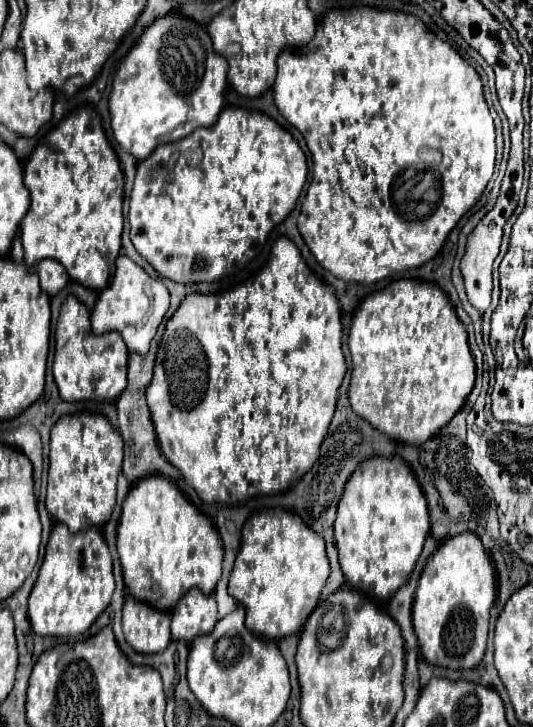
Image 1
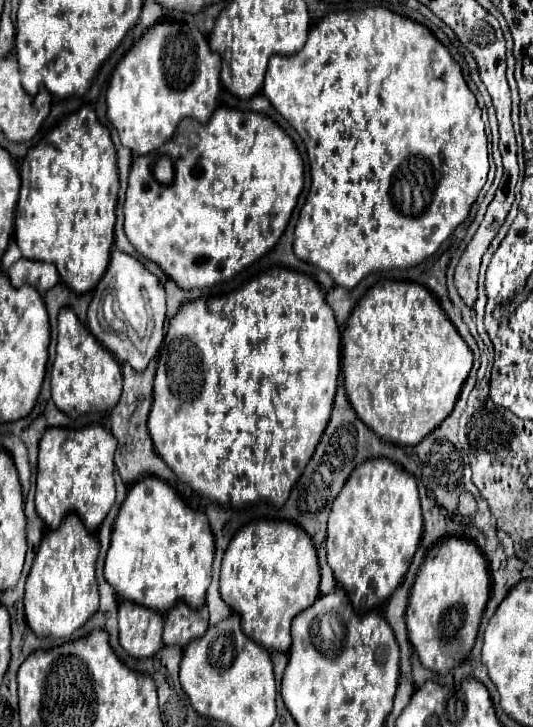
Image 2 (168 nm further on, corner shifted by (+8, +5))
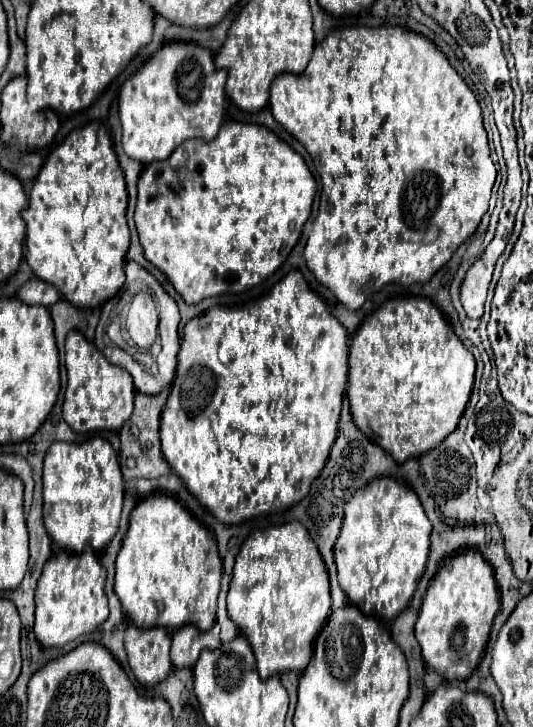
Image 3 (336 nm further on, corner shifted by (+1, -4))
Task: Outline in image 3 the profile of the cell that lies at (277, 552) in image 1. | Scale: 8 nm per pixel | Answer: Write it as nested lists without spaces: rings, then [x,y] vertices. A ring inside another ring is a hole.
[[[300,523],[252,533],[242,543],[228,589],[228,615],[252,643],[262,679],[308,665],[314,639],[330,615],[330,581],[316,543]]]

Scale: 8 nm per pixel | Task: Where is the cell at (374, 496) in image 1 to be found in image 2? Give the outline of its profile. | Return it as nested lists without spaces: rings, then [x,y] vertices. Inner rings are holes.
[[[373,458],[359,464],[335,498],[327,522],[327,562],[333,568],[337,584],[347,590],[357,614],[365,614],[365,610],[373,610],[391,598],[393,590],[397,590],[409,570],[421,532],[423,518],[413,476],[387,458]]]

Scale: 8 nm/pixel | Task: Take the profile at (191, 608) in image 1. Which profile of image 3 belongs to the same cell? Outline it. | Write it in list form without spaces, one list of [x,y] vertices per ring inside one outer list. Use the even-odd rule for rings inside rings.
[[[184,625],[172,635],[172,663],[174,667],[194,667],[202,649],[214,651],[220,647],[220,627],[200,631],[196,625]]]

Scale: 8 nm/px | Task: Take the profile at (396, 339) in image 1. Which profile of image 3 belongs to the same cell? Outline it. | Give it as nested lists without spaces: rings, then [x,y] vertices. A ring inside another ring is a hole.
[[[392,297],[366,317],[350,343],[348,399],[354,423],[398,463],[428,453],[456,429],[472,393],[474,367],[472,353],[454,335],[446,315],[428,297]]]

